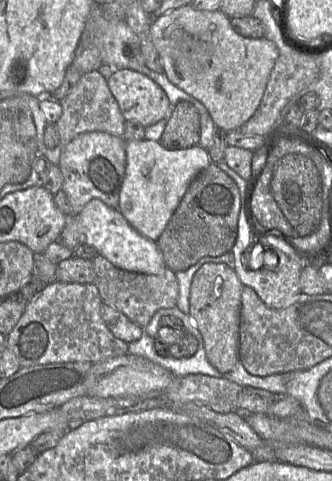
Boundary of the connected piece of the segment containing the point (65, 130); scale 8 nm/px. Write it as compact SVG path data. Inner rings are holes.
M98 70L82 74L76 85L60 100L60 104L62 114L55 123L59 133L60 145L67 144L85 132L105 132L115 137L123 137L126 120L108 88L107 80Z

